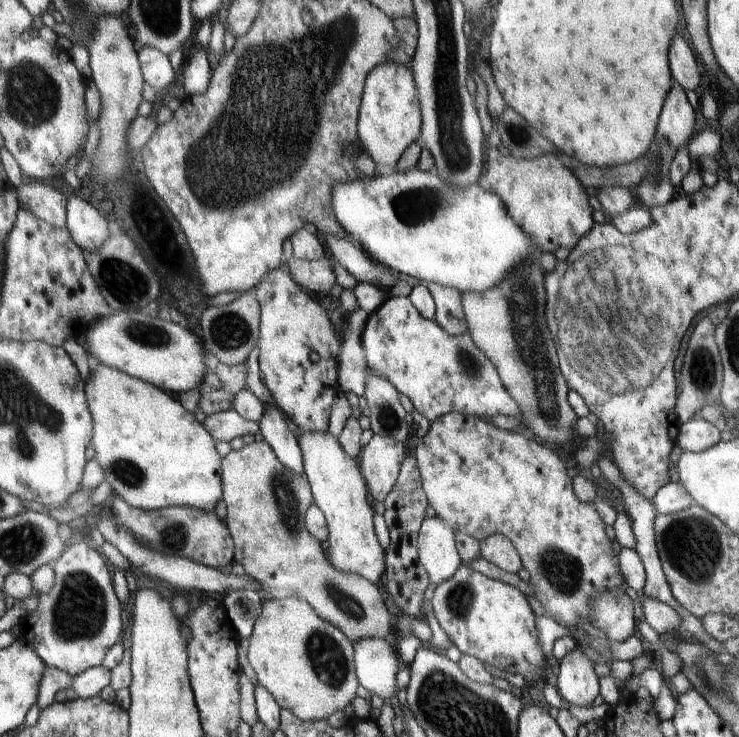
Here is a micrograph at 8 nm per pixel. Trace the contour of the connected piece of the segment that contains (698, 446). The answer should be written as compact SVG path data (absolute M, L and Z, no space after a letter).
M691 419L681 424L677 433L677 444L684 451L703 452L721 442L721 432L703 419Z

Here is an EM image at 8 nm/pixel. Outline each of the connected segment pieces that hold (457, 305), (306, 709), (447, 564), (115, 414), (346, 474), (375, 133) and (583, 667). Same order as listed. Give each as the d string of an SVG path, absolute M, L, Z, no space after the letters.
M435 283L424 284L435 303L435 322L447 334L457 336L468 332L467 321L461 308L462 293Z
M287 597L283 600L269 598L265 599L261 606L262 613L257 619L253 634L250 636L250 648L248 648L248 662L258 677L258 683L267 692L270 692L281 710L285 709L292 712L294 716L302 721L324 721L334 713L344 711L346 706L357 696L357 689L359 688L359 683L355 676L352 642L338 628L320 618L310 607L310 604L307 604L306 600L299 597Z
M426 516L420 528L420 535L417 539L418 563L424 568L429 579L429 585L438 587L449 580L463 564L455 546L455 532L440 518Z
M101 363L98 365L94 374L89 374L89 378L86 382L84 392L87 399L87 406L93 419L92 447L94 451L96 451L94 460L102 466L105 480L110 482L114 494L120 496L122 500L130 504L130 506L141 510L156 511L172 507L192 508L200 510L201 512L215 512L218 502L223 498L221 476L222 460L215 448L217 442L206 432L203 424L200 424L193 414L184 409L184 406L182 406L176 396L163 392L160 388L156 388L156 386L152 384L137 380L136 378L130 377L128 374L119 372L114 368L109 368Z
M300 428L299 431L301 434L297 442L303 457L305 478L313 495L313 504L322 512L327 523L330 546L326 559L337 572L360 576L376 585L385 574L385 552L375 535L375 513L358 460L349 458L328 431L305 432Z
M387 63L379 65L368 74L362 94L361 106L357 121L357 134L361 148L376 165L396 168L402 154L415 141L420 141L421 113L417 102L417 89L410 66L400 63Z
M576 646L572 652L566 654L560 662L560 674L553 683L560 697L566 705L579 707L593 707L595 698L601 693L599 689L599 678L595 674L594 665L590 663Z

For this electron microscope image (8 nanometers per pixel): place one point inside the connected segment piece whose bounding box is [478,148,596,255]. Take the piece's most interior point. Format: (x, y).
(542, 196)

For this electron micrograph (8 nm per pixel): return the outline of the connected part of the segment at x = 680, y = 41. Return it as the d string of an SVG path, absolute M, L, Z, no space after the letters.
M674 32L672 36L668 60L673 81L676 81L682 90L698 88L704 74L702 66L679 32Z

